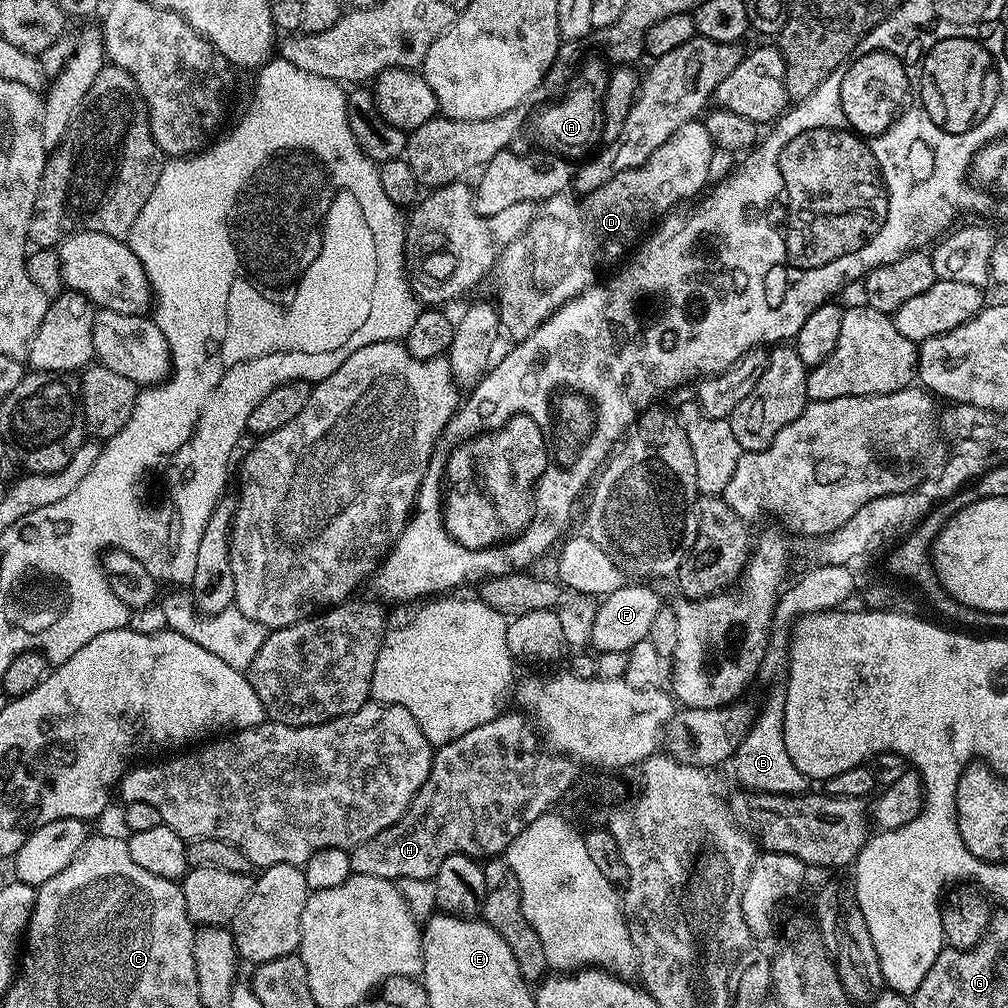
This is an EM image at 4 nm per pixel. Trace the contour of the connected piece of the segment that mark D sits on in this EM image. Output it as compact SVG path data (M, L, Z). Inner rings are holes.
M699 119L691 120L678 126L678 130L674 130L674 134L670 134L670 138L666 138L666 142L662 142L662 146L658 146L658 150L654 150L654 154L650 154L650 158L642 166L610 178L610 182L606 182L598 190L587 193L583 198L560 192L557 196L543 201L530 226L518 238L514 238L514 242L510 242L510 246L506 246L506 250L502 250L502 254L496 260L494 303L497 312L500 313L501 329L513 341L525 340L563 304L576 296L581 296L585 290L597 283L596 271L599 268L604 268L615 260L623 261L636 245L645 239L646 233L653 227L657 218L663 218L677 206L699 197L708 184L706 169L710 167L713 147L710 134L703 122Z

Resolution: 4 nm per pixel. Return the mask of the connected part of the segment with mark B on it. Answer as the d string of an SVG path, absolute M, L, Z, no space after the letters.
M769 639L768 649L764 651L764 657L760 663L759 679L768 683L768 688L772 691L772 696L768 696L764 700L764 709L761 707L756 714L756 721L750 726L750 730L746 734L746 738L742 742L742 746L738 746L736 755L732 757L731 767L736 767L736 776L741 780L745 789L754 792L777 792L783 796L789 794L800 794L805 791L806 786L809 787L810 781L808 777L803 776L794 766L794 762L790 758L790 754L786 750L786 742L784 741L784 693L786 691L785 673L788 670L788 644L785 641Z

